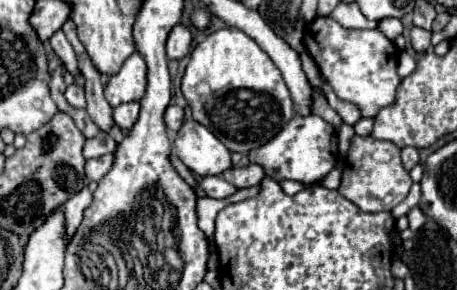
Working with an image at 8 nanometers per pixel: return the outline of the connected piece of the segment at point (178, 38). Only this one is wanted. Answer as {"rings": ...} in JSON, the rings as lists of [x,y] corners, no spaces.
{"rings":[[[178,23],[170,31],[168,41],[166,41],[168,59],[182,59],[190,51],[190,45],[192,45],[192,33],[190,33],[190,29],[186,25]]]}

